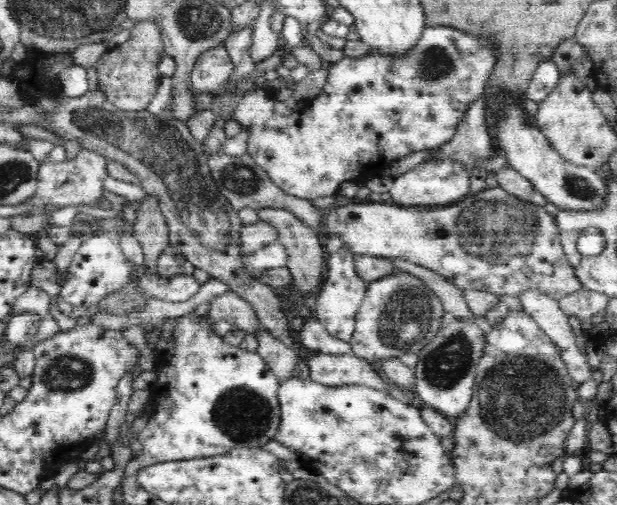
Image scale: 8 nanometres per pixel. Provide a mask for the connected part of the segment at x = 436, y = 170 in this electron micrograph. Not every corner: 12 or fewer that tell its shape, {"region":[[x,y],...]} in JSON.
{"region":[[456,164],[416,165],[394,178],[401,207],[458,203],[470,192]]}

